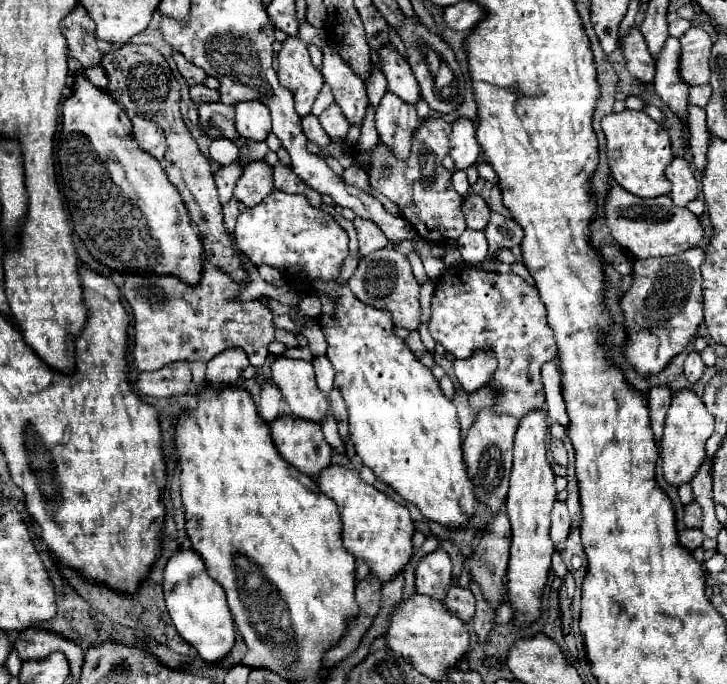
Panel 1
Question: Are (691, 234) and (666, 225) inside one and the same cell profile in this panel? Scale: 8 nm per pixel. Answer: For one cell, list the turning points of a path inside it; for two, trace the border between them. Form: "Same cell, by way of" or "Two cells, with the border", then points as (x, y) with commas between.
Same cell, by way of (685, 225)

